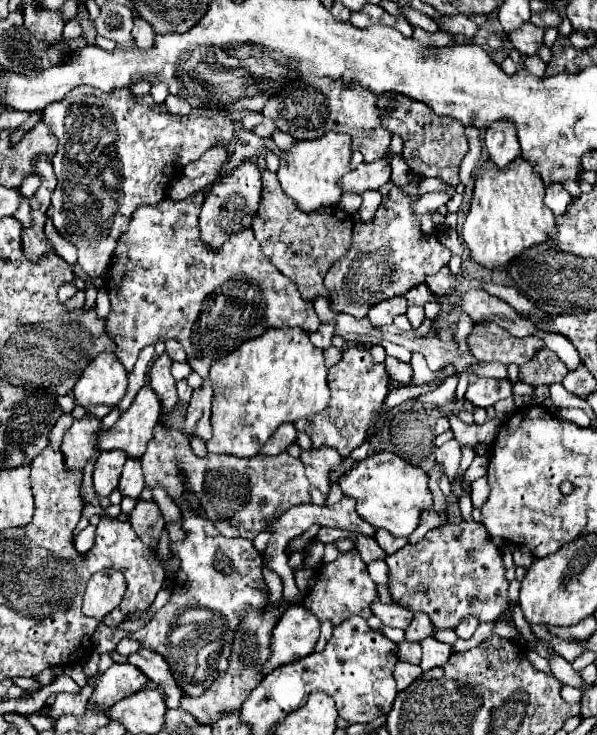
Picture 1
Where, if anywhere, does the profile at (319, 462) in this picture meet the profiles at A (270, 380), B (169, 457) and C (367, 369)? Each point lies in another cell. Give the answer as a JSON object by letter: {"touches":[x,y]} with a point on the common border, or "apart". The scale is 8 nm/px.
{"A":"apart","B":{"touches":[304,471]},"C":{"touches":[330,447]}}

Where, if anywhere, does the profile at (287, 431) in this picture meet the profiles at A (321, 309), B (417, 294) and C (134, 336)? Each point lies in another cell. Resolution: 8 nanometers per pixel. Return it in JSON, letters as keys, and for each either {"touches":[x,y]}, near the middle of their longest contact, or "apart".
{"A":"apart","B":"apart","C":"apart"}

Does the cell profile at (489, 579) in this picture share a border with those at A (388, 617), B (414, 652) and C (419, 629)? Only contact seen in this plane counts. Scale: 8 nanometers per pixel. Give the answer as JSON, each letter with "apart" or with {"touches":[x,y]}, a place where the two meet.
{"A":{"touches":[404,607]},"B":"apart","C":{"touches":[427,615]}}

